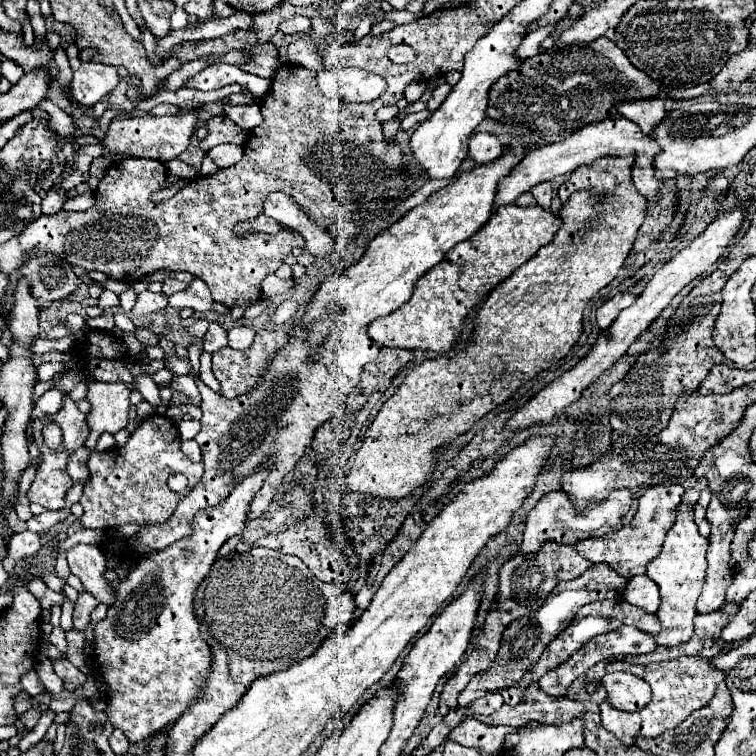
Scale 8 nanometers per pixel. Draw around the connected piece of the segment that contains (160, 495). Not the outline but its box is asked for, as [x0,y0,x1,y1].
[79,415,203,529]

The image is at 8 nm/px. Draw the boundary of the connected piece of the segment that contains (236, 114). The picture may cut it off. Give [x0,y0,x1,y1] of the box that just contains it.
[225,105,263,131]

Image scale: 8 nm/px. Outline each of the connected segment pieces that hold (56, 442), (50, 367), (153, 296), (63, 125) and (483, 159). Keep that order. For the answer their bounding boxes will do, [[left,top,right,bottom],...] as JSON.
[[43,423,65,451],[37,363,63,381],[131,291,169,315],[37,99,78,142],[469,133,505,163]]

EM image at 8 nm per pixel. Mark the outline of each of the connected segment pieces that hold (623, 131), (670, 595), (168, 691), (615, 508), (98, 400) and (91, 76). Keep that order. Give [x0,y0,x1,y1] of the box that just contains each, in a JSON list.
[[495,117,661,209],[647,505,709,647],[93,461,269,743],[521,491,633,555],[87,381,129,441],[67,47,119,105]]

